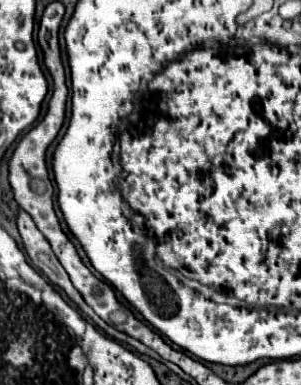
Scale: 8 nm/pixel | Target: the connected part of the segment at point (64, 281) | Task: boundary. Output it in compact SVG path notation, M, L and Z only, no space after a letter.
M19 210L17 214L17 230L21 234L21 240L23 240L23 246L25 246L25 252L27 256L31 258L31 264L41 270L53 284L57 284L59 288L63 288L63 292L105 332L105 334L111 334L111 326L107 326L99 316L95 316L95 312L85 304L85 300L81 298L81 294L73 288L67 272L63 270L63 266L59 264L59 260L55 258L47 238L37 230L35 222L31 220L31 216L25 212L25 210Z

